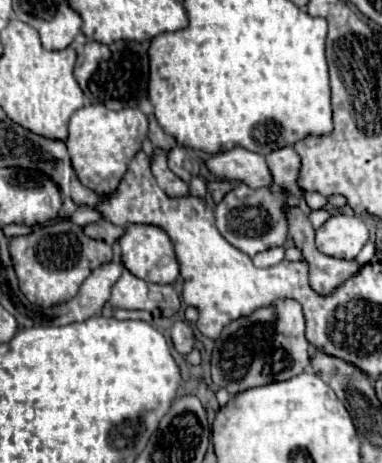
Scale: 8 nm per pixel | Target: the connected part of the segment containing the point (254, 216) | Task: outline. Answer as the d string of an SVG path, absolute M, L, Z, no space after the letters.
M245 183L229 191L223 201L215 207L215 221L219 233L237 249L249 257L271 249L281 247L287 241L287 217L285 217L287 199L281 193L271 189L253 189Z

